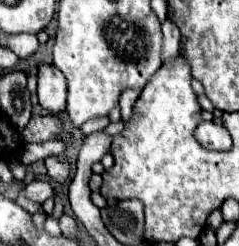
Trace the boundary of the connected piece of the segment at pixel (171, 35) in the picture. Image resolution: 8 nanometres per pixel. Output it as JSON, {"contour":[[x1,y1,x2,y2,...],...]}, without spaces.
{"contour":[[166,19,162,23,162,35,164,35,164,55,162,55,162,61,166,63,168,59,172,59,174,55,180,53,180,39,182,39,182,35,180,35,180,29,170,19]]}

